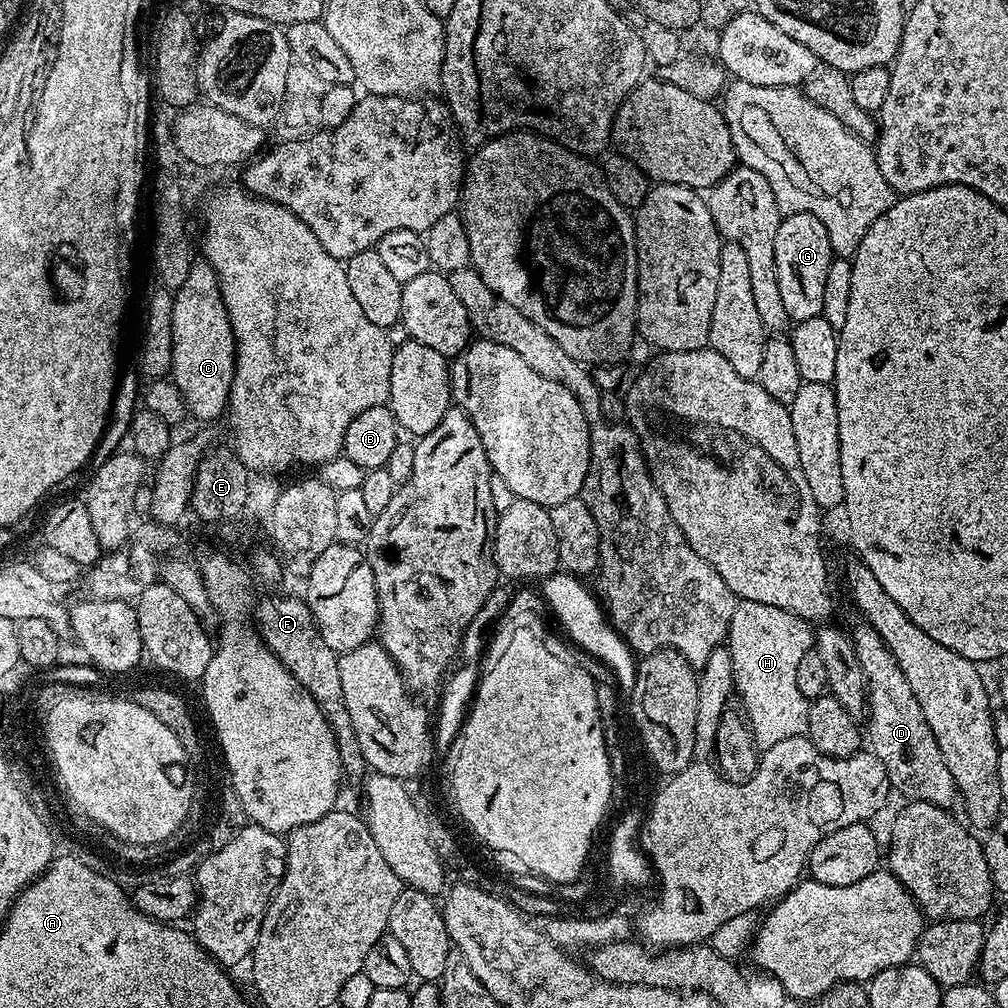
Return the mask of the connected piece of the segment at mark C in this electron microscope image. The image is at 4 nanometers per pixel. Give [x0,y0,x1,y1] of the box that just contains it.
[170,258,236,420]

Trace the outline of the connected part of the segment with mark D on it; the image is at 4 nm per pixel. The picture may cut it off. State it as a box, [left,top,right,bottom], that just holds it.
[851,622,958,809]

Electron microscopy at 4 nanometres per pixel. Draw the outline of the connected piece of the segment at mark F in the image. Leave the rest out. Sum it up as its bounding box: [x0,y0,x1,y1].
[256,596,370,809]

